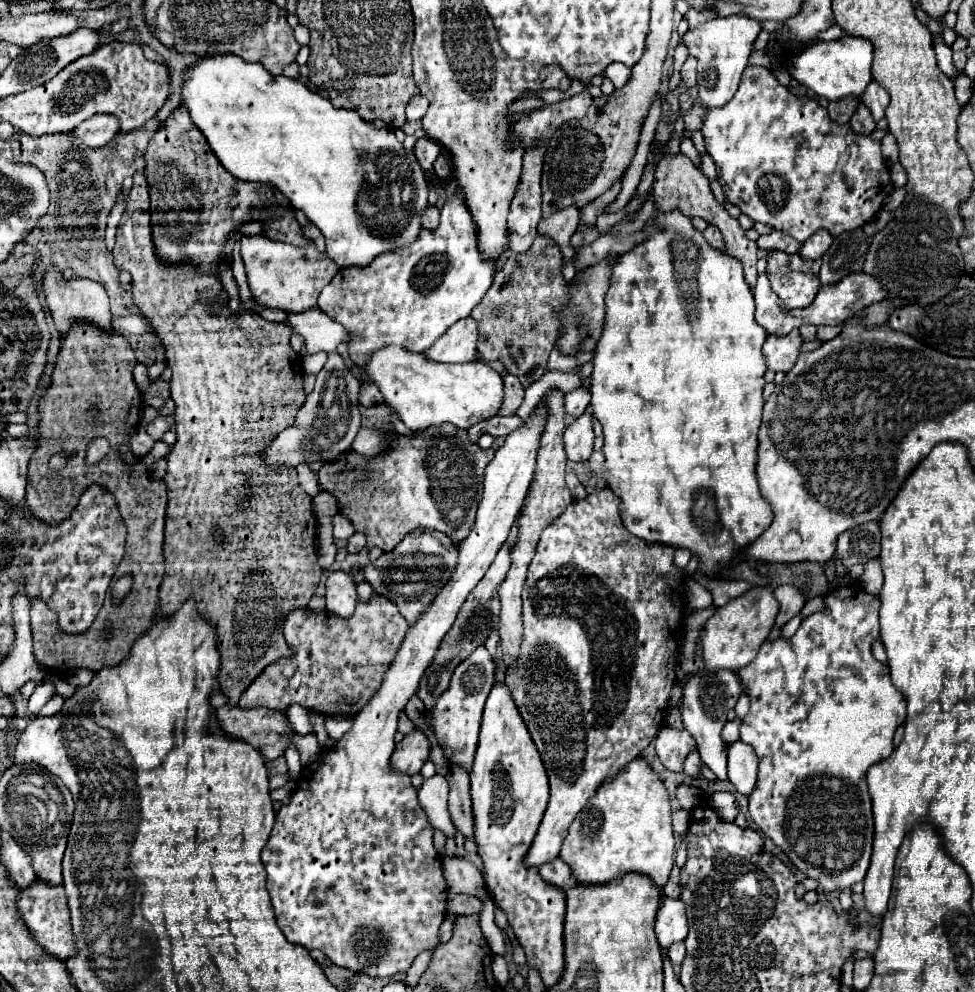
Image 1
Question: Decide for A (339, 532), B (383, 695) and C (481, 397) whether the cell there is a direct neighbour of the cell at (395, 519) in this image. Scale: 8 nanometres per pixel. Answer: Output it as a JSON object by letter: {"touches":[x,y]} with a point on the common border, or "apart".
{"A":{"touches":[348,520]},"B":{"touches":[479,500]},"C":{"touches":[443,424]}}

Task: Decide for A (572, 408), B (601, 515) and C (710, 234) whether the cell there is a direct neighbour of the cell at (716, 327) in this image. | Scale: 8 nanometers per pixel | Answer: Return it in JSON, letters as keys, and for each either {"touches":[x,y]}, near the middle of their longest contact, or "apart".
{"A":{"touches":[591,396]},"B":{"touches":[627,528]},"C":{"touches":[710,243]}}

